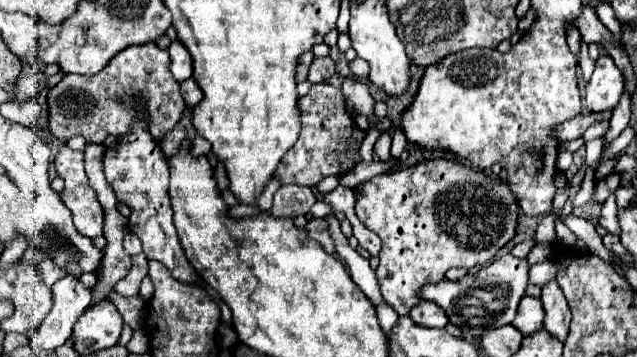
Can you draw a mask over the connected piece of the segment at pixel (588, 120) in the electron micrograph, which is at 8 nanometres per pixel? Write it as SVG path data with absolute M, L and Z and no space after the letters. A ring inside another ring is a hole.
M608 110L608 112L600 112L600 114L590 112L588 116L578 114L576 118L570 118L568 122L560 124L560 128L556 128L556 136L558 136L558 140L560 140L560 142L576 140L576 138L580 138L580 136L586 132L586 128L588 128L588 126L592 126L592 124L594 124L594 122L598 122L598 120L610 120L610 116L612 116L612 112L610 112L610 110Z

